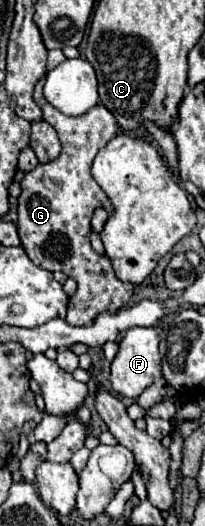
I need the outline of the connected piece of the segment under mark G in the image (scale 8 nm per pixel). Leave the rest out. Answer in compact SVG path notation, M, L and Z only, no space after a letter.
M45 77L37 81L33 99L41 107L43 119L57 131L62 150L55 161L37 165L33 171L25 173L21 181L17 229L21 245L35 265L41 265L47 271L63 271L77 281L77 293L69 299L65 321L69 321L69 325L91 325L97 313L115 313L125 307L133 295L133 287L115 277L109 257L97 255L89 245L91 217L95 209L105 207L109 215L113 213L109 197L95 183L89 169L97 151L117 135L117 121L103 105L95 105L81 117L63 115L43 97L43 83Z

